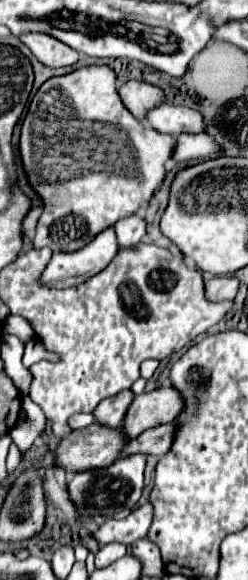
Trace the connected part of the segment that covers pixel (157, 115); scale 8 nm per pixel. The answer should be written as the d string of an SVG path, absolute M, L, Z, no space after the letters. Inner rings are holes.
M161 104L147 112L145 116L147 124L163 134L183 134L183 132L205 132L205 124L201 122L201 114L195 110L189 110L187 106L173 106L173 104Z

